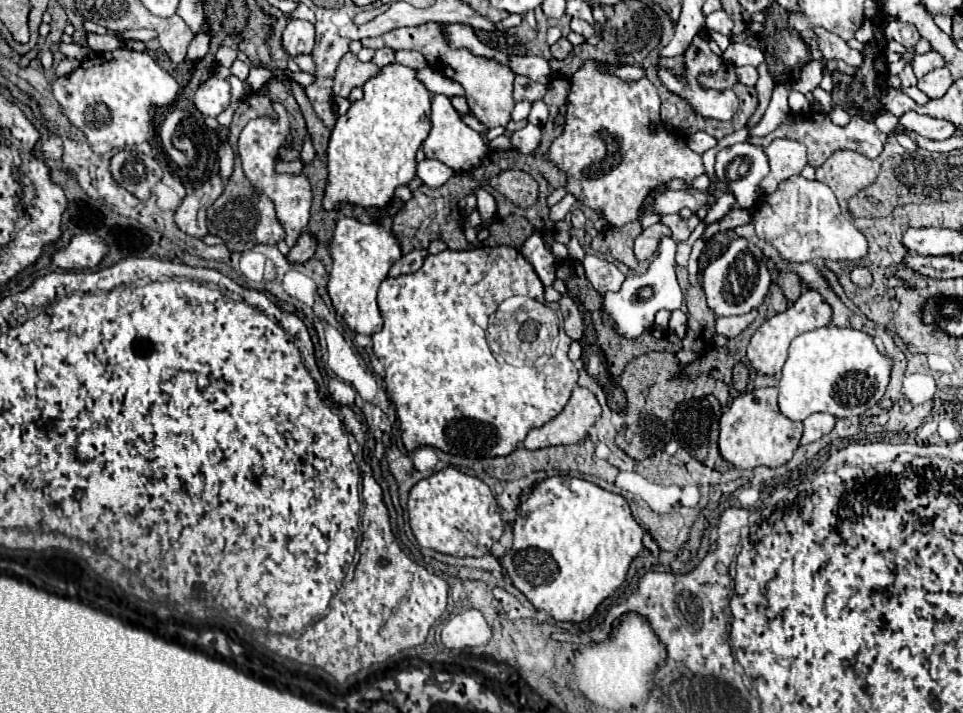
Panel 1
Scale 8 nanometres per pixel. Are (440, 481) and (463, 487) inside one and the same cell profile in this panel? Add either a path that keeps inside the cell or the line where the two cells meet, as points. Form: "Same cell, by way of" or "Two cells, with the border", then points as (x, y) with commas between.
Same cell, by way of (462, 479)

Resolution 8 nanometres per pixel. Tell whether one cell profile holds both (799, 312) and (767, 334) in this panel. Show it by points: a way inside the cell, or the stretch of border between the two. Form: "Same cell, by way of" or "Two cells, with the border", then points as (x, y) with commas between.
Same cell, by way of (784, 323)

